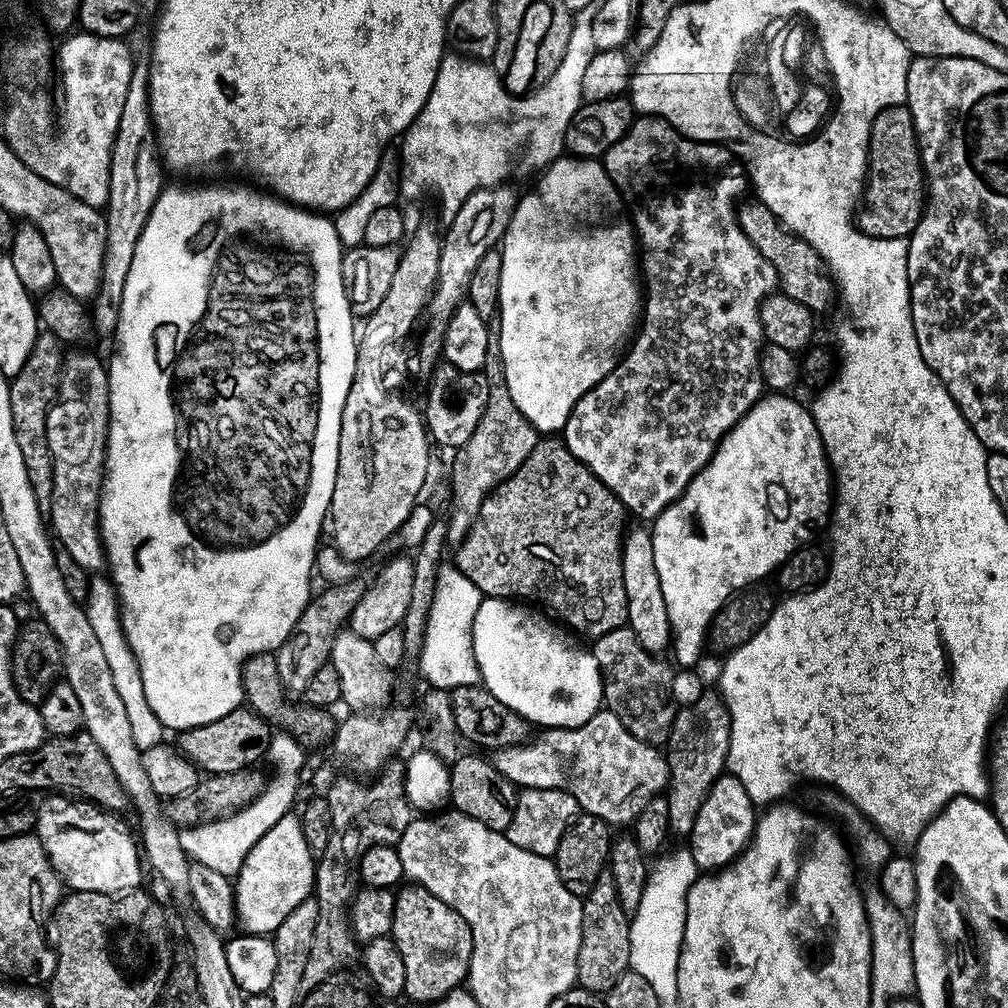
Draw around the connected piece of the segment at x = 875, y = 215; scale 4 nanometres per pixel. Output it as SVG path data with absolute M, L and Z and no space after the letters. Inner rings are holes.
M907 106L877 111L872 117L872 139L868 141L868 174L864 181L862 199L858 205L858 227L874 240L902 240L912 235L918 226L926 203L924 167L920 164L920 148L916 145L916 131L912 129L912 115Z

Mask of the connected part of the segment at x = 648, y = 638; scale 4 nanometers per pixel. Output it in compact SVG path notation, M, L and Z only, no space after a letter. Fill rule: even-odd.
M647 527L627 529L622 540L622 582L626 586L628 603L627 627L634 630L638 642L648 652L663 653L672 639L670 618L666 614L666 598L662 598L662 586L658 582L658 570L654 570L654 546Z

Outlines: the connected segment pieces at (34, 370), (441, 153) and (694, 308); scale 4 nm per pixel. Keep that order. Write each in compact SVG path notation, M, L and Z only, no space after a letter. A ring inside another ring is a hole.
M50 331L37 335L34 346L18 374L10 380L10 410L14 417L14 435L26 461L26 470L34 478L51 478L54 462L50 442L46 442L46 418L60 394L60 376L64 373L65 345Z
M588 10L575 13L570 42L566 42L566 54L562 62L541 88L529 92L527 96L513 96L504 87L501 73L496 73L491 68L491 63L473 60L471 56L465 56L456 50L445 51L440 59L438 74L434 78L434 86L430 90L430 98L426 98L426 106L422 106L416 121L402 136L404 152L402 148L399 195L403 199L405 196L408 200L416 200L423 192L436 192L440 208L444 211L443 219L450 221L454 214L458 214L462 202L470 198L470 194L474 194L479 188L495 188L497 184L509 179L507 176L512 168L512 159L527 140L528 160L537 170L565 155L566 130L584 100L583 78L586 66L590 66L590 58L594 58L597 52L592 17L593 13Z
M641 115L633 119L626 135L614 142L614 146L610 146L610 150L602 157L602 163L606 174L616 185L616 191L630 209L636 238L639 247L643 249L642 272L646 277L646 299L642 304L642 323L634 337L634 343L627 349L622 362L617 364L614 371L602 378L602 382L598 382L598 386L591 388L574 406L564 427L562 439L570 454L574 454L578 462L586 465L624 503L625 509L631 515L633 512L634 515L648 520L644 522L652 522L662 514L664 508L668 508L683 494L688 483L710 462L724 436L756 405L756 401L761 399L765 386L760 373L760 350L764 340L760 304L777 291L778 285L774 266L770 266L770 262L766 262L766 258L762 258L762 254L754 250L750 238L742 234L740 224L736 220L738 201L741 199L739 196L744 191L749 191L750 180L744 165L733 156L731 148L722 144L706 144L702 140L692 140L688 136L683 136L676 127L667 120L661 120L659 116Z

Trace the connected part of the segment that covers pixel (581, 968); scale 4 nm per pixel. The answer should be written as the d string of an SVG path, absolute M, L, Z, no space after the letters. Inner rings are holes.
M605 870L596 880L596 885L583 897L582 946L578 950L576 978L579 987L597 994L607 993L618 982L623 972L630 968L629 913L622 910L616 900L616 887L612 873Z

